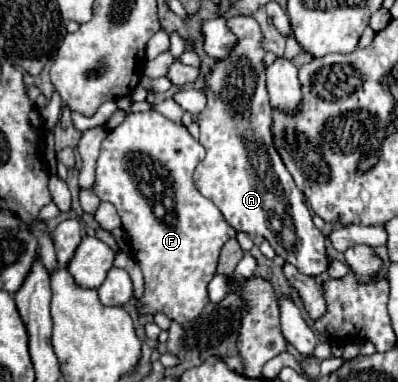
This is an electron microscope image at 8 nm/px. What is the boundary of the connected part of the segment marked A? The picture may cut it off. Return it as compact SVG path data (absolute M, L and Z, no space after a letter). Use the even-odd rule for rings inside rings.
M233 16L227 18L227 28L237 36L237 44L229 52L229 56L217 60L217 64L211 68L211 74L205 80L205 86L201 88L207 96L207 106L203 112L195 116L195 122L199 124L199 144L205 148L205 158L199 162L193 174L193 182L197 190L215 202L215 206L223 212L225 220L237 230L253 236L263 236L277 256L281 256L285 262L293 264L301 274L307 276L319 276L327 270L329 260L325 252L325 236L321 230L315 228L311 220L309 206L305 204L303 192L295 186L291 174L287 172L281 156L275 150L273 142L273 118L271 118L271 106L269 106L269 94L265 88L265 48L263 48L263 32L255 18L249 16Z

